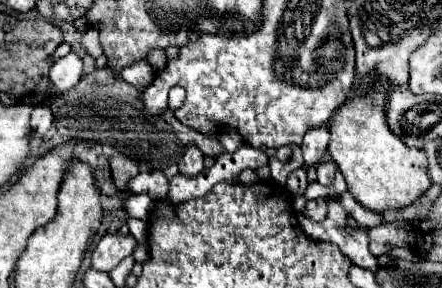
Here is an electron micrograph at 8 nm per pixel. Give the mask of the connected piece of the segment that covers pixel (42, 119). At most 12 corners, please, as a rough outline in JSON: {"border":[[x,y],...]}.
{"border":[[39,105],[31,113],[31,129],[47,133],[53,115],[49,107]]}

